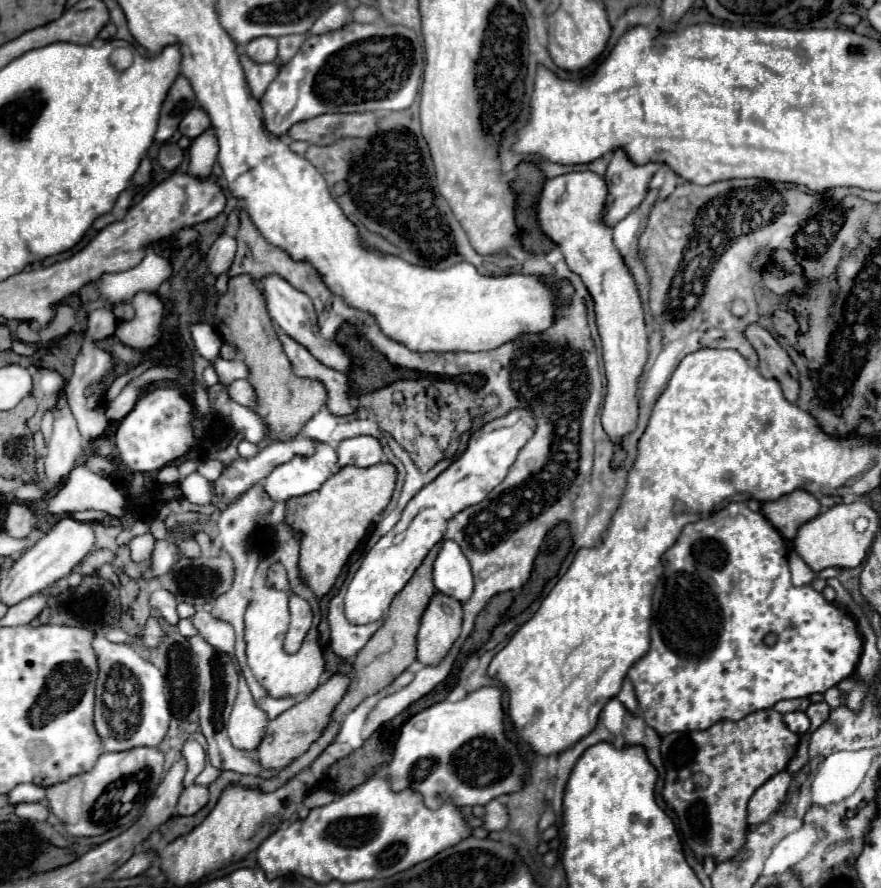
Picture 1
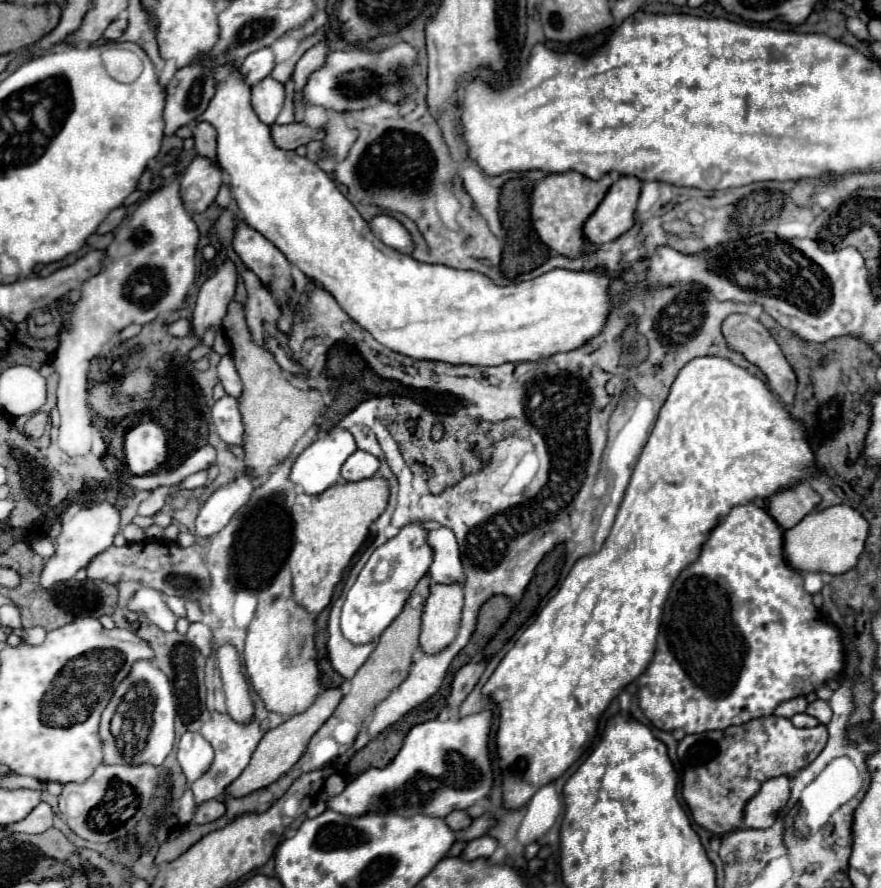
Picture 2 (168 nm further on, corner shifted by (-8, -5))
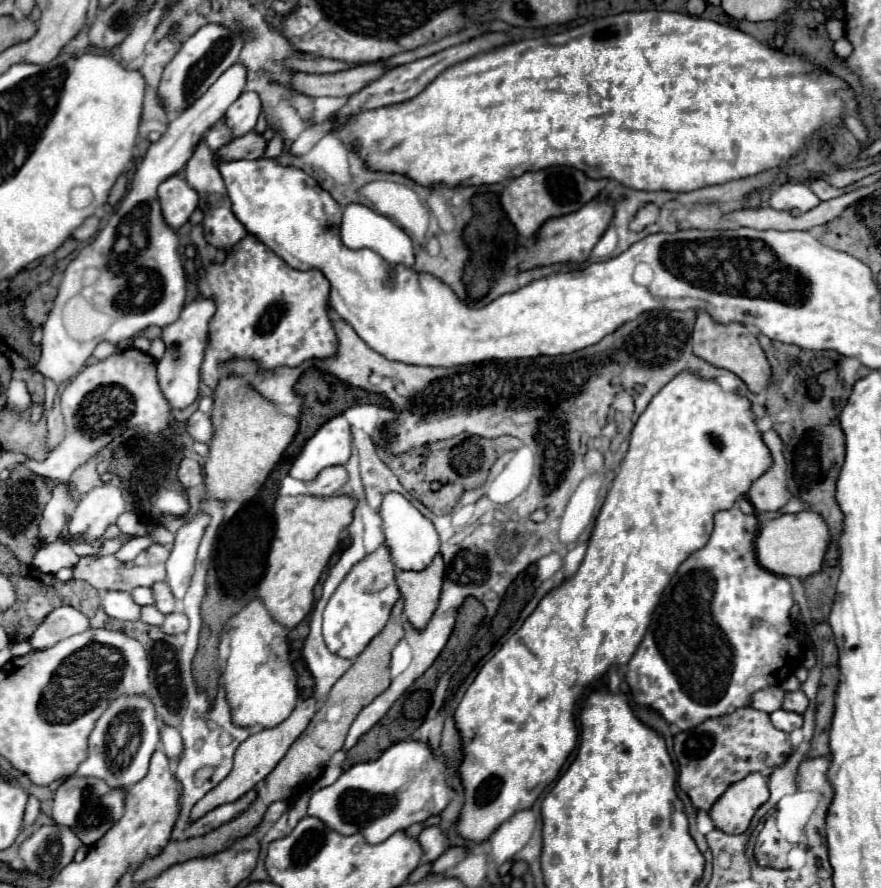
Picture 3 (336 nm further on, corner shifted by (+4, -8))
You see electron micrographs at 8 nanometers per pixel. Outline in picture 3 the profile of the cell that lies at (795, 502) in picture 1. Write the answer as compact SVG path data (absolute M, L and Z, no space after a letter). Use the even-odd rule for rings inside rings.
M774 430L762 432L762 440L772 454L772 466L752 482L748 490L748 500L756 508L756 512L774 512L780 510L788 502L786 490L786 460L782 454L782 438Z

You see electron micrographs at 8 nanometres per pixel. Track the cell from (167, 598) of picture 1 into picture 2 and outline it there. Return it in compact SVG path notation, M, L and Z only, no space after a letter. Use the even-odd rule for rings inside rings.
M142 587L136 591L136 595L130 599L128 607L132 611L144 613L154 625L158 625L162 631L174 631L178 617L170 611L170 607L164 601L164 595L160 591L154 591L150 587Z

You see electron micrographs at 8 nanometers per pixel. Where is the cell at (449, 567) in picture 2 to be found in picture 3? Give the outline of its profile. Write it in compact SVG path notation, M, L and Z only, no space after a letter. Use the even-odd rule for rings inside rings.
M386 492L382 498L382 506L378 510L382 518L382 532L384 532L384 544L390 550L390 558L396 564L398 570L424 570L432 558L440 552L438 534L428 518L420 514L420 510L406 500L398 492Z

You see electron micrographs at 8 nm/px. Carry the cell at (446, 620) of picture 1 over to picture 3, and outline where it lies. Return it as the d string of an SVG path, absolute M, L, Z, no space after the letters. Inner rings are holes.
M440 554L434 556L434 562L430 566L426 566L426 570L408 570L408 572L396 570L394 578L396 578L396 586L400 590L400 596L404 600L404 614L416 628L424 628L438 606L438 598L440 598L440 590L442 590L442 574L444 574L444 562L442 562Z

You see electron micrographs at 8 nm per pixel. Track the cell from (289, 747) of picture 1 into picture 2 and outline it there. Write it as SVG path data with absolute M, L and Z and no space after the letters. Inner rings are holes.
M326 689L322 695L318 695L318 699L314 701L314 705L310 709L290 717L288 721L284 721L276 729L270 729L262 737L262 741L258 743L258 747L256 747L246 771L242 771L242 775L226 791L230 795L234 795L234 797L244 797L244 795L248 795L252 791L268 787L270 783L274 783L282 775L286 775L286 771L290 771L294 767L294 763L298 763L298 759L306 751L306 745L312 739L312 735L326 723L326 719L334 713L334 707L338 707L340 701L342 701L342 691L340 689Z

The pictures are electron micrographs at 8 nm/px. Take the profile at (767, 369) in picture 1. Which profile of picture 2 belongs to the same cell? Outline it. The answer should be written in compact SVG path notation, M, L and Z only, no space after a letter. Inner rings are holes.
M730 315L724 325L722 325L722 331L724 331L724 337L728 341L728 345L742 353L750 363L758 365L764 375L768 377L768 385L770 389L780 395L780 399L786 403L786 405L792 405L794 403L794 395L796 395L796 385L798 385L798 379L796 379L796 373L794 369L790 367L790 363L786 361L782 349L778 347L778 343L774 341L774 337L770 335L770 331L754 317L748 317L748 315Z

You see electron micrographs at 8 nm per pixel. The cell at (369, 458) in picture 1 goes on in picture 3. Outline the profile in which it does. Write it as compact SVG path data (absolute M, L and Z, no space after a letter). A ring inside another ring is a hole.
M330 466L318 474L318 478L306 482L308 494L312 496L334 496L346 482L346 468L344 466Z

